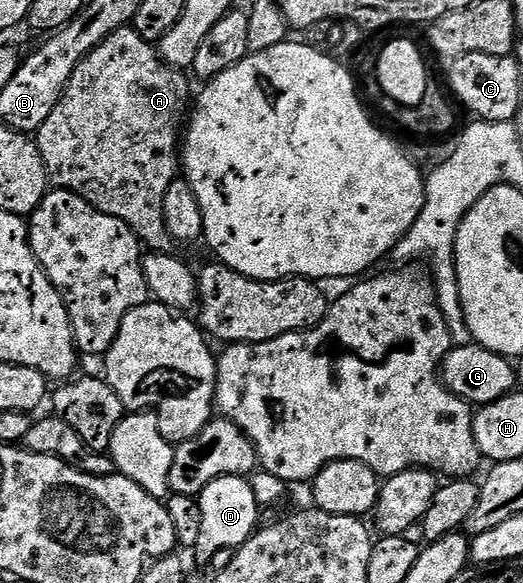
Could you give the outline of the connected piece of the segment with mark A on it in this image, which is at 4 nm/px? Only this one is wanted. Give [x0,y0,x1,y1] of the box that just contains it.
[34,27,190,251]

